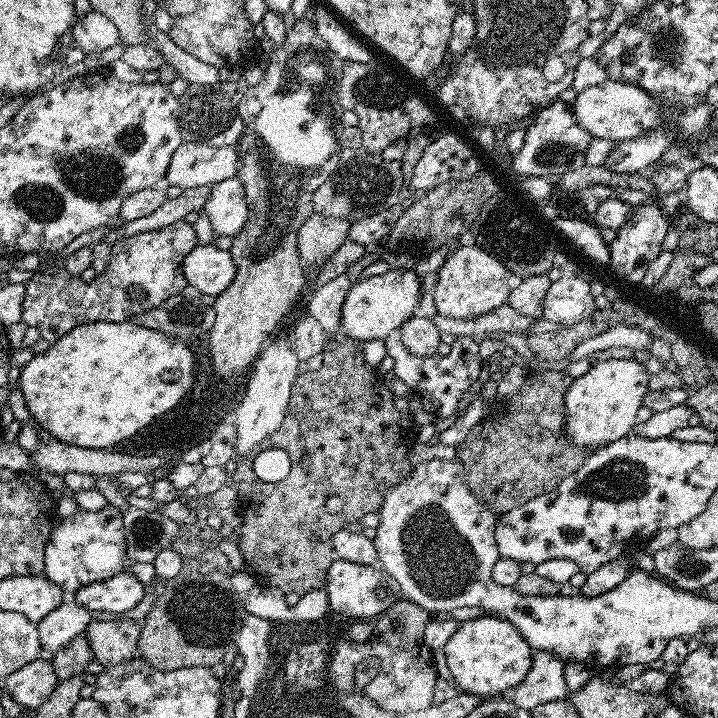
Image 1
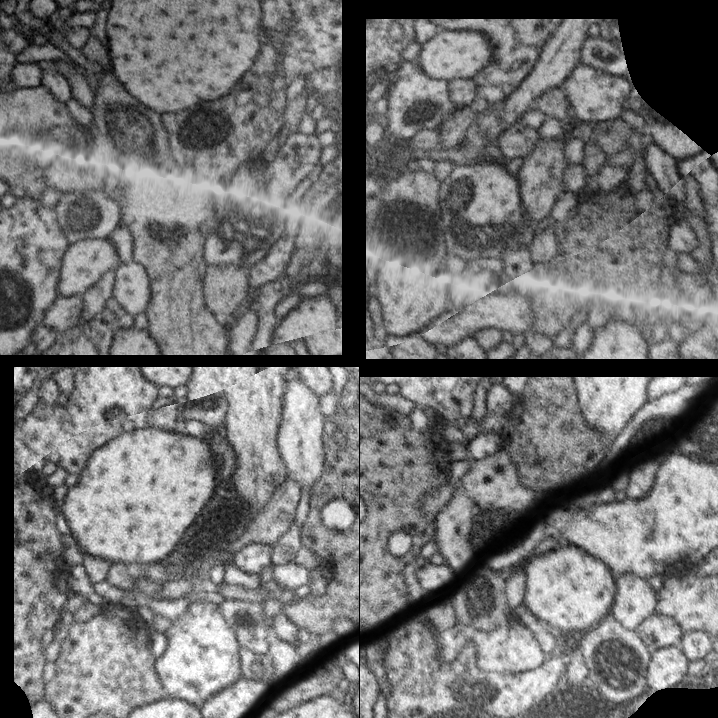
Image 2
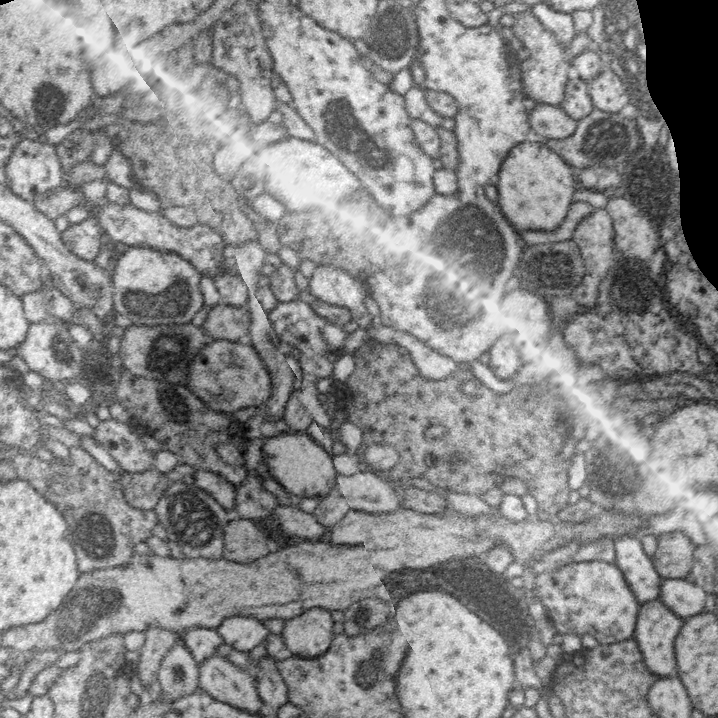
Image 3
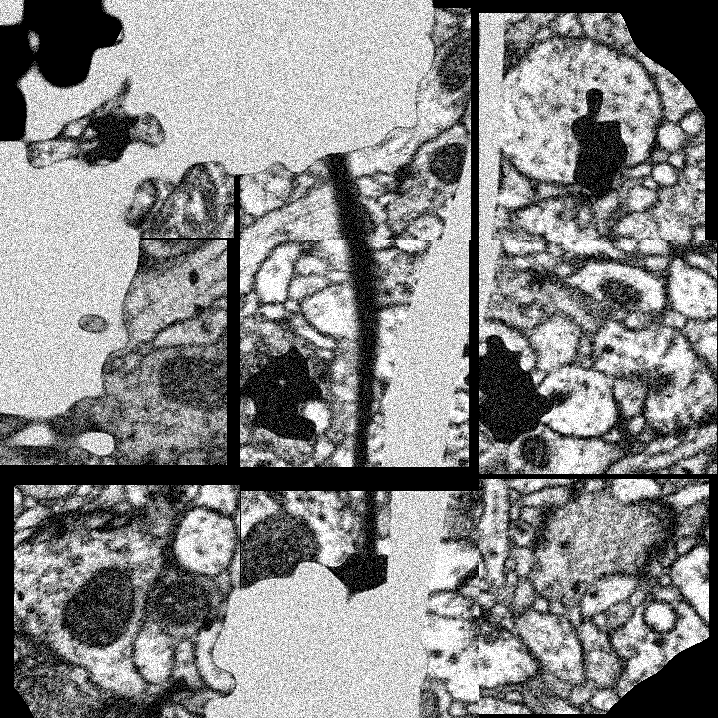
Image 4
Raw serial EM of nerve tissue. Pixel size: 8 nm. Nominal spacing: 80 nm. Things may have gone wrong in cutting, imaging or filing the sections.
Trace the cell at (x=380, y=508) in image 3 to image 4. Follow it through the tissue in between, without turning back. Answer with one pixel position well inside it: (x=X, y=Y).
(x=277, y=271)

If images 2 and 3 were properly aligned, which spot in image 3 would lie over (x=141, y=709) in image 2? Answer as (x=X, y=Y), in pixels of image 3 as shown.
(x=648, y=656)

